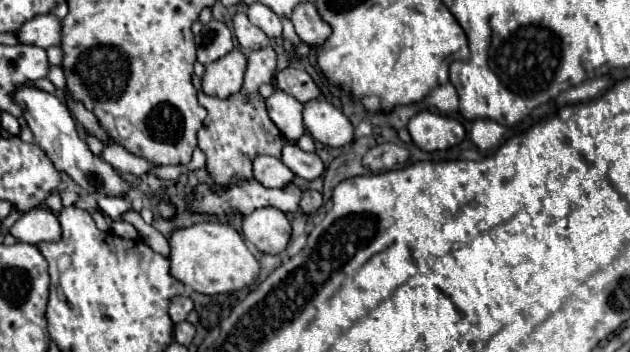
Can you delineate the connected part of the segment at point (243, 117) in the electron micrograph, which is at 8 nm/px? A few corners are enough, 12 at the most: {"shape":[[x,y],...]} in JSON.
{"shape":[[248,53],[244,87],[204,95],[198,147],[216,185],[252,179],[256,155],[280,157],[284,135],[258,85],[272,83],[276,53]]}

